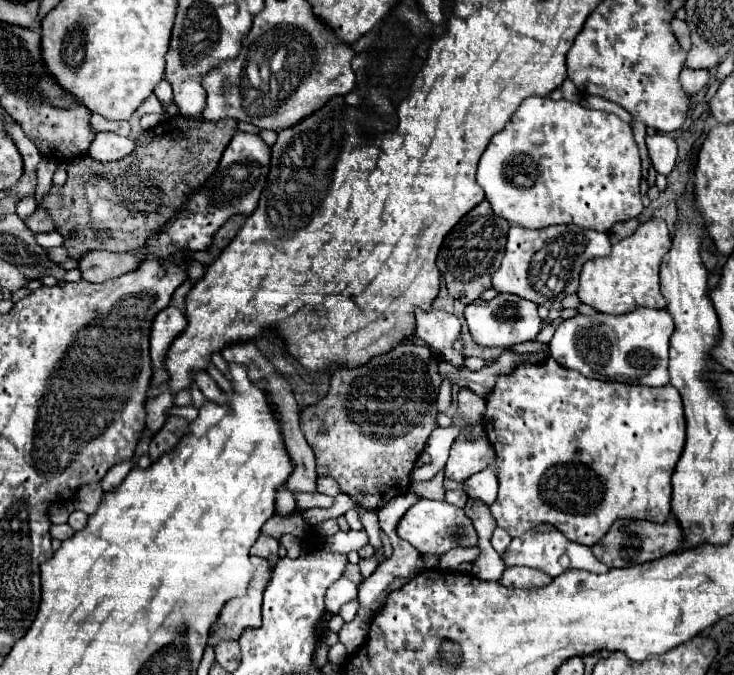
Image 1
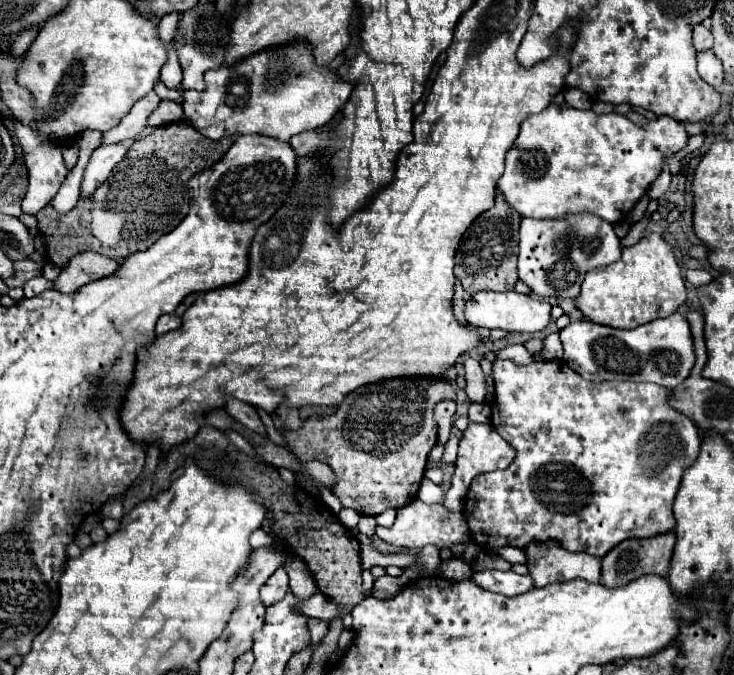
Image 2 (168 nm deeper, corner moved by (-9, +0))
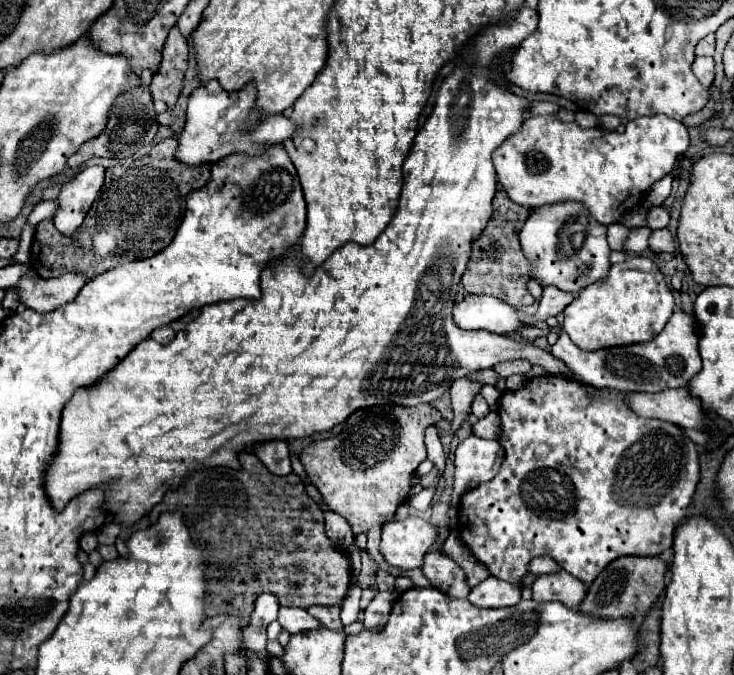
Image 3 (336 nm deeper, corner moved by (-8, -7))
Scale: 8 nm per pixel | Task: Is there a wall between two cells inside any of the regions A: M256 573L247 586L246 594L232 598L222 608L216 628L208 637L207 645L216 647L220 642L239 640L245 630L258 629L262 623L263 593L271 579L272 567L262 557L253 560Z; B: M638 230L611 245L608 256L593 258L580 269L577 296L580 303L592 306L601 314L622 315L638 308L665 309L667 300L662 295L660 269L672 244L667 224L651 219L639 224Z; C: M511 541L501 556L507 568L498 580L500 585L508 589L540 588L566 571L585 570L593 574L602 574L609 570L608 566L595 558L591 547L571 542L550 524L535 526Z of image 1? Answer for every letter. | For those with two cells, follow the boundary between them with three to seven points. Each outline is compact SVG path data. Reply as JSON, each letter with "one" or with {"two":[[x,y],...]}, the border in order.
{"A":"one","B":"one","C":{"two":[[507,567],[509,565],[533,567],[540,569],[553,578]]}}

